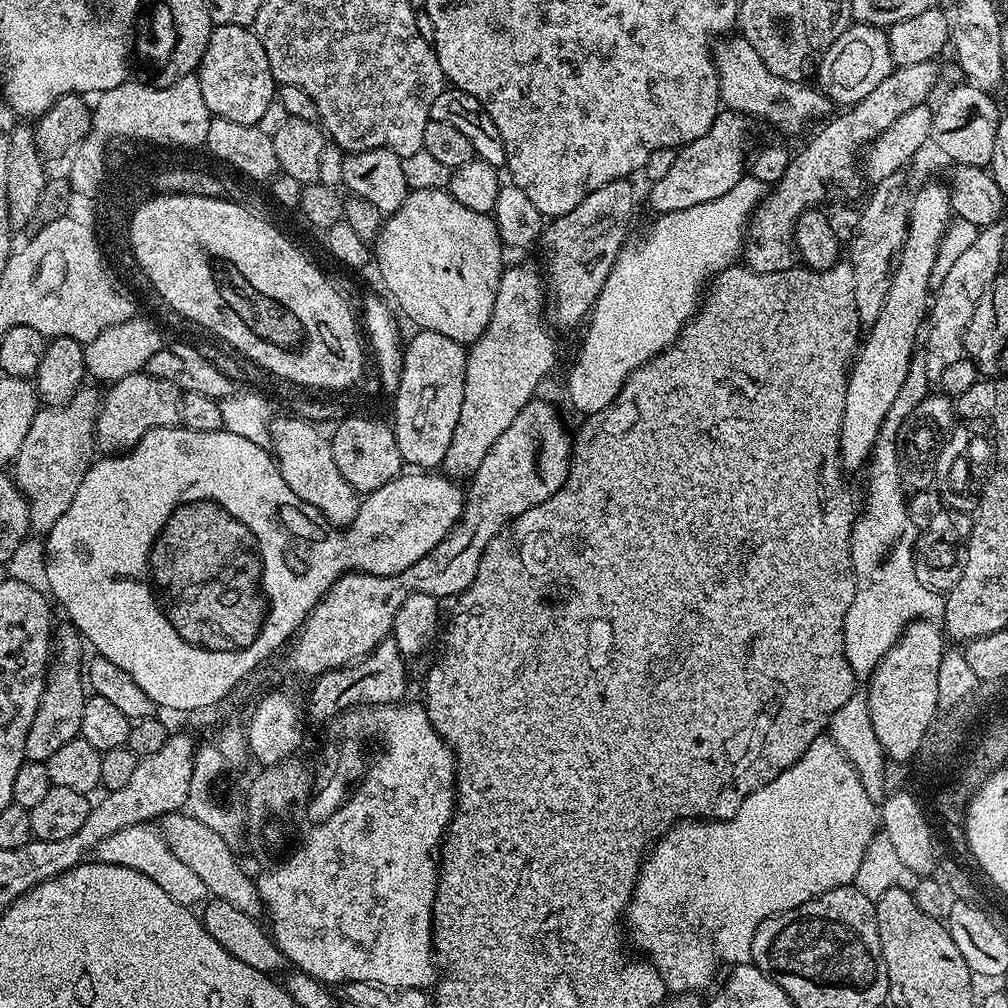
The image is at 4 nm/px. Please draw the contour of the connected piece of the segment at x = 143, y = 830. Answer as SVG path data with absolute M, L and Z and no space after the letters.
M135 824L126 826L126 830L114 830L114 834L97 842L94 856L104 864L126 866L130 870L138 870L138 874L146 874L150 882L162 886L162 890L166 890L166 894L174 898L174 902L181 904L185 910L191 909L193 907L191 904L203 905L209 895L202 879L170 850L161 833L148 824Z

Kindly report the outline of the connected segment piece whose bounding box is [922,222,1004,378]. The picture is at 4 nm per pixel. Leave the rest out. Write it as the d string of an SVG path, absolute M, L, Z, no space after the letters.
M997 222L977 231L974 242L963 252L954 266L935 285L934 295L926 317L926 327L922 332L922 351L926 354L926 374L936 378L948 372L961 359L965 359L964 335L966 326L970 326L970 318L974 318L974 310L986 294L986 290L994 282L994 278L1002 270L1000 264L1004 260L1004 228Z

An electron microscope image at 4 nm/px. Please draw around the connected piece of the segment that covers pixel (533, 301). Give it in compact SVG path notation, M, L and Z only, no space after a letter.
M524 264L517 268L505 267L500 273L498 294L494 298L494 314L490 314L486 330L482 330L480 337L467 349L462 410L458 410L458 426L454 426L454 438L450 438L450 450L446 450L442 465L449 477L471 477L478 466L482 466L486 450L490 450L490 446L494 446L494 442L501 436L502 430L506 430L506 426L518 418L518 410L522 410L522 406L526 406L537 395L536 387L556 364L556 340L551 334L553 335L546 323L546 284L541 273L539 276L534 269L527 268Z

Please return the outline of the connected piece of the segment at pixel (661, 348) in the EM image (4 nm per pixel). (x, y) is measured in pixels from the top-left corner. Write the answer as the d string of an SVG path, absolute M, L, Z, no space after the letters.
M745 174L722 198L690 206L690 210L665 212L657 215L656 225L641 238L637 244L625 243L620 256L614 262L606 278L604 288L598 294L590 315L587 317L588 329L576 356L576 365L568 372L568 396L578 411L585 417L598 414L618 398L626 378L638 366L642 366L659 352L665 352L676 341L685 324L696 315L702 303L702 289L706 282L718 275L723 268L731 268L737 263L744 247L746 225L756 205L766 195L765 185Z

